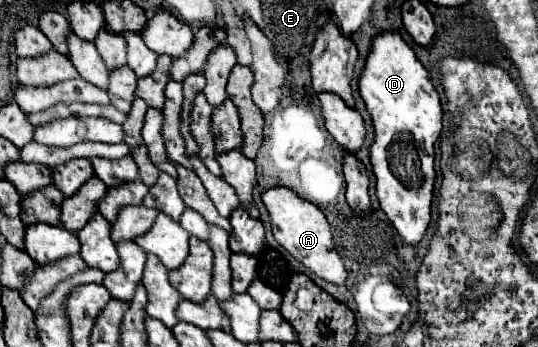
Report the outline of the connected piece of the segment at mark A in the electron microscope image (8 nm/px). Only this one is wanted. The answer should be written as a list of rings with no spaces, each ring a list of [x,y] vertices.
[[[285,187],[267,189],[265,193],[261,193],[261,199],[269,211],[271,229],[273,229],[275,239],[279,241],[279,245],[285,247],[297,261],[301,261],[317,277],[321,277],[329,283],[335,283],[335,285],[345,285],[347,269],[345,269],[339,253],[335,251],[333,233],[331,233],[331,227],[323,215],[323,211],[317,205],[297,197],[297,193],[293,193],[291,189],[285,189]]]

